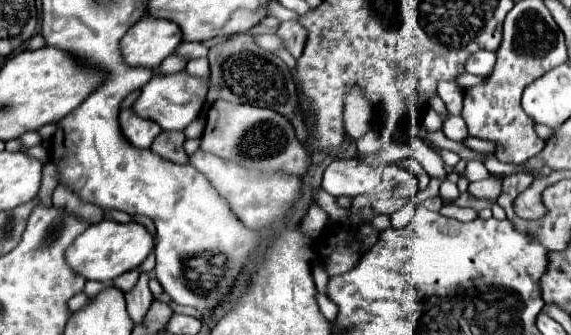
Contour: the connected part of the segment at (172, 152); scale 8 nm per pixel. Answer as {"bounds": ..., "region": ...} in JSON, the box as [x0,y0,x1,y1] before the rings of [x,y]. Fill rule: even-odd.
{"bounds":[152,132,188,164],"region":[[[160,132],[158,138],[152,142],[152,152],[160,154],[162,158],[176,162],[176,164],[186,164],[188,156],[184,152],[184,134],[182,132]]]}

